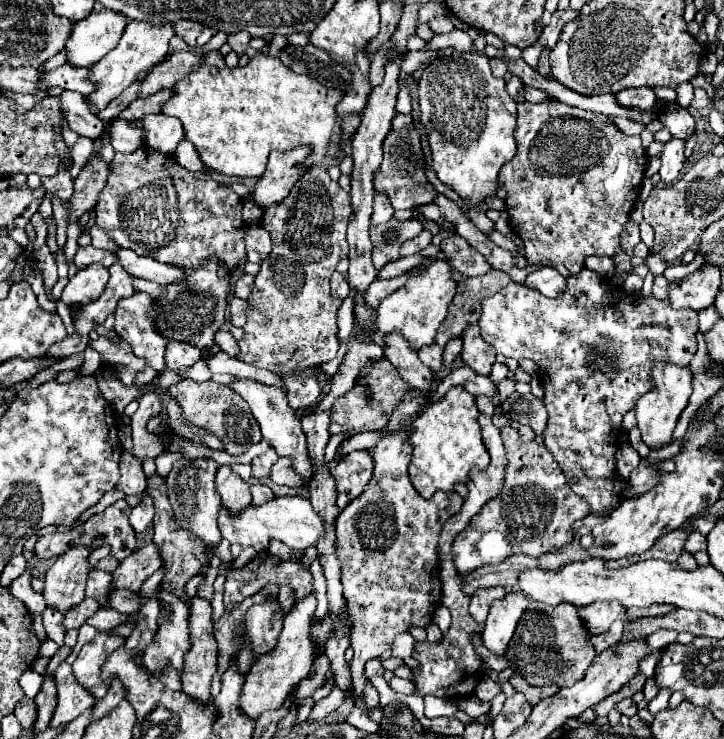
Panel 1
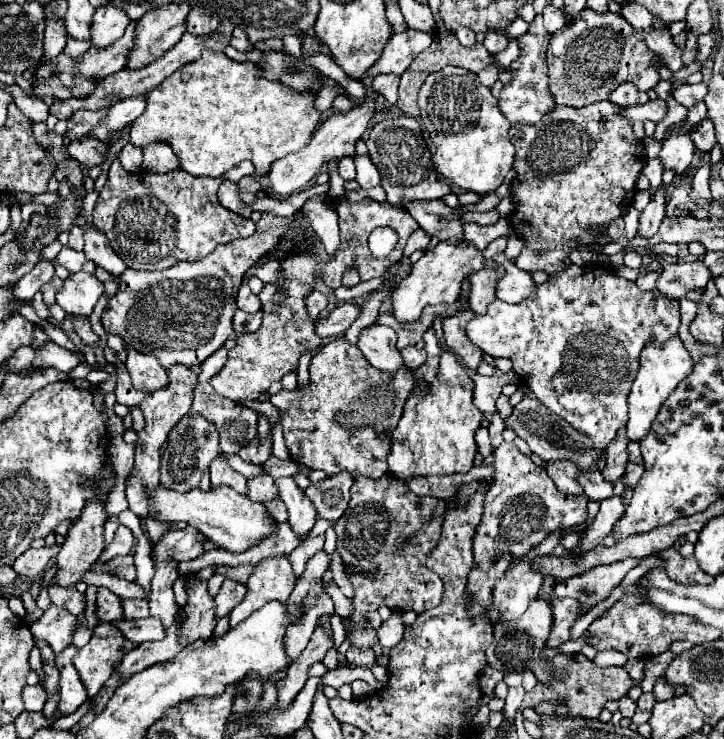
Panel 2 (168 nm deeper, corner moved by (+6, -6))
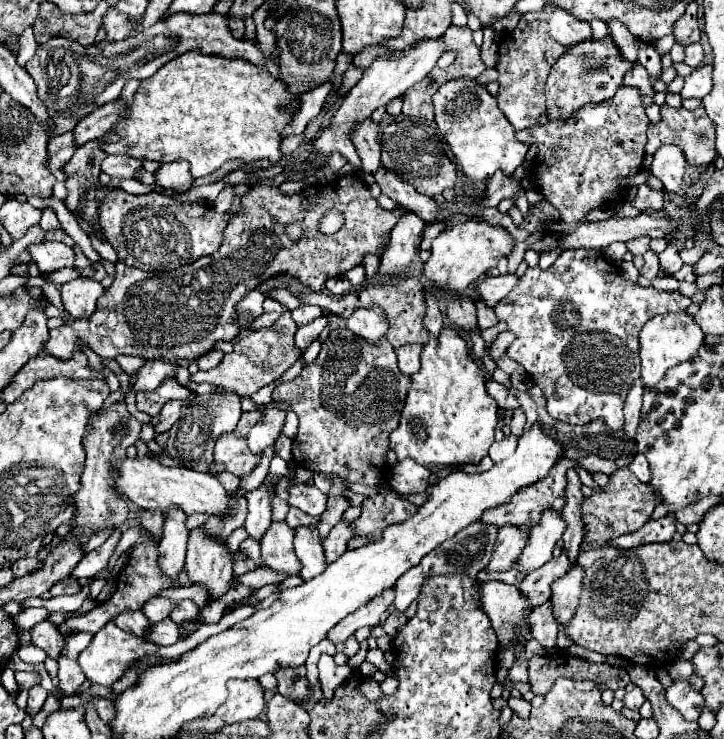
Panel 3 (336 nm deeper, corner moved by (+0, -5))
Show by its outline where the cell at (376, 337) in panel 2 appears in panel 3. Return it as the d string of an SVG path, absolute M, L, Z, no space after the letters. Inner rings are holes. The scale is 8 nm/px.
M379 306L373 308L359 308L353 312L353 316L347 318L347 328L365 338L371 344L377 344L379 338L383 338L389 332L389 322Z

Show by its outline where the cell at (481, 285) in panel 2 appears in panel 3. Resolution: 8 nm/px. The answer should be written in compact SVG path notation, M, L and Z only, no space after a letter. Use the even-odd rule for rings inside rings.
M475 302L475 306L477 306L477 320L479 320L481 330L489 328L489 326L495 326L499 322L493 308L487 308L485 302Z

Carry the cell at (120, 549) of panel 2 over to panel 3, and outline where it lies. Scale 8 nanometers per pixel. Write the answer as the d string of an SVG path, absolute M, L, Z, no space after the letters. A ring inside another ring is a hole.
M119 528L113 530L113 534L107 538L105 544L101 544L93 552L85 554L81 558L81 562L77 564L77 568L73 570L73 578L93 578L97 572L101 572L107 566L109 558L113 556L113 552L115 552L115 548L117 548L117 544L121 540L121 534L123 532Z

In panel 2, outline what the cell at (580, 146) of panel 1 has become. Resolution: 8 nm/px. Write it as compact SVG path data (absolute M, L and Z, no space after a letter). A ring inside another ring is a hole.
M599 101L581 109L555 107L533 127L511 127L509 139L517 149L513 165L515 179L511 183L511 195L517 207L509 215L509 225L525 241L525 249L515 265L523 271L555 273L563 269L563 259L567 259L571 247L587 251L587 243L595 243L589 225L609 225L613 219L625 215L635 193L637 177L647 161L643 143L635 137L631 121L621 115L621 107L611 101Z

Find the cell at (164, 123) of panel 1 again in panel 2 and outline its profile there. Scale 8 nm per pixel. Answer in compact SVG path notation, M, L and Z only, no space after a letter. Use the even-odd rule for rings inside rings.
M153 143L151 147L143 149L143 155L145 155L143 169L149 173L169 173L181 169L179 159L165 143Z

